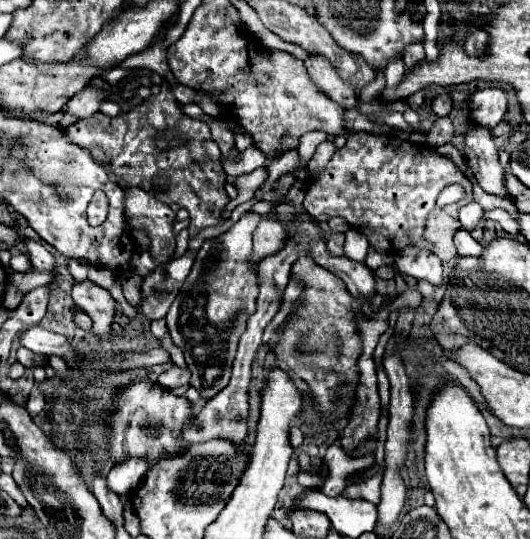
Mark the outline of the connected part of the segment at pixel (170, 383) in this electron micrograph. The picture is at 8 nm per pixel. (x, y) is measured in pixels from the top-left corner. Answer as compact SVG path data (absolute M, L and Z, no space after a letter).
M172 365L170 369L166 369L158 377L158 383L164 385L164 387L182 387L182 385L188 385L188 381L190 381L190 373L186 369L176 367L176 365Z

